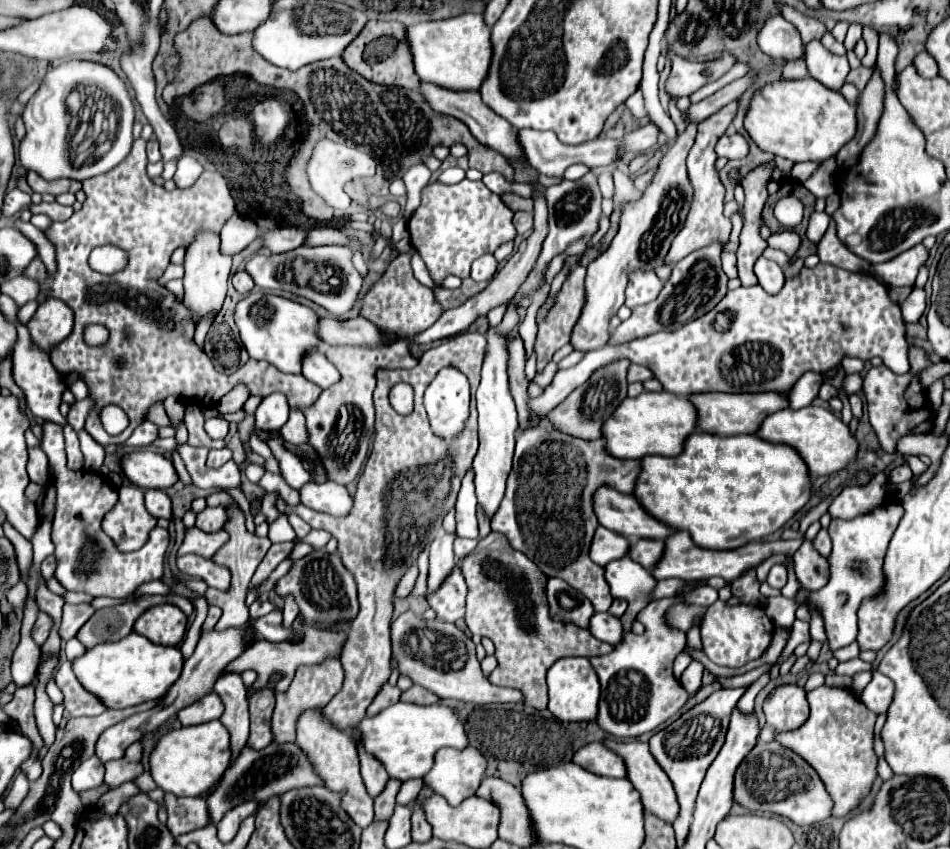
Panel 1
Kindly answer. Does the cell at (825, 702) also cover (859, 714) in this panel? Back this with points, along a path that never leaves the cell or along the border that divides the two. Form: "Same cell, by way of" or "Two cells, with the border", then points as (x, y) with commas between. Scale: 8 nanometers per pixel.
Same cell, by way of (851, 706)

